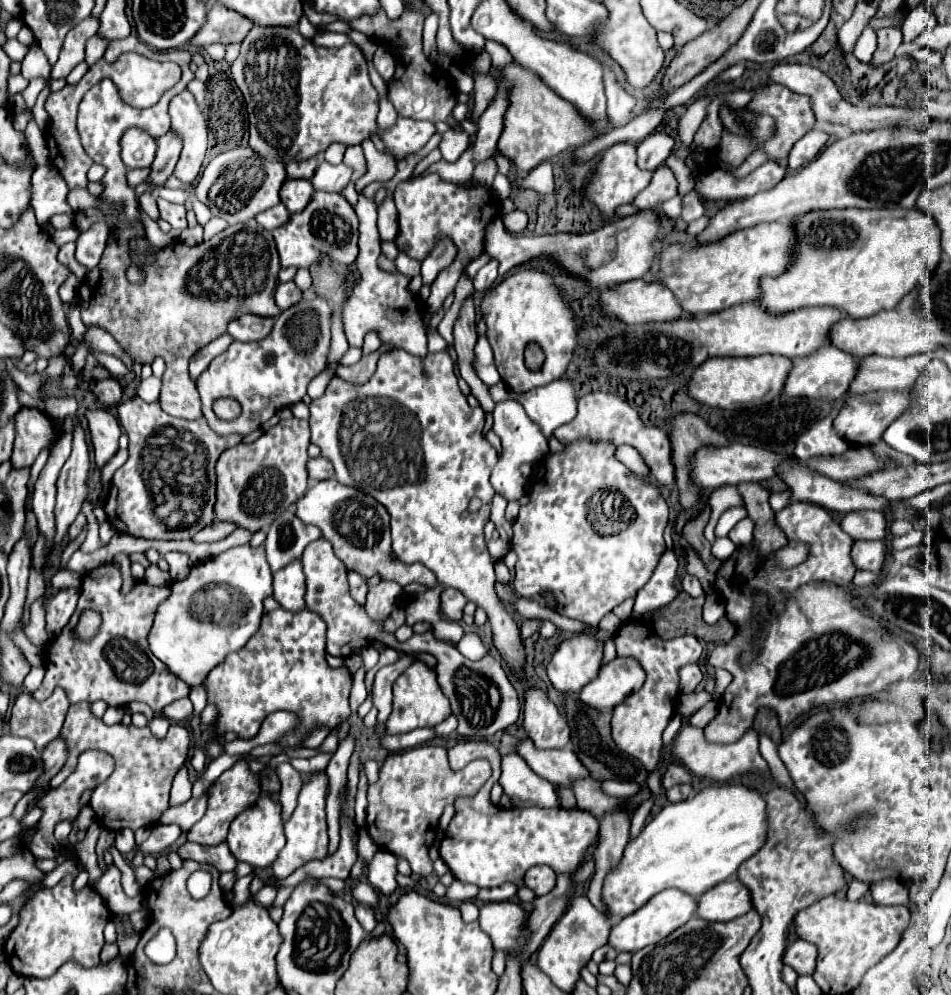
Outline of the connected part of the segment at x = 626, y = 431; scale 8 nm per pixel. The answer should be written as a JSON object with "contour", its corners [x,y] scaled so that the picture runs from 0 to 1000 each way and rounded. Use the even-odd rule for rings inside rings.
{"contour":[[[625,394],[608,401],[608,417],[585,431],[585,441],[593,447],[610,443],[610,439],[620,439],[620,443],[644,443],[644,447],[665,447],[681,467],[683,475],[692,481],[692,487],[709,485],[709,469],[705,465],[705,443],[700,431],[677,427],[669,411],[665,411],[656,401],[640,394]]]}

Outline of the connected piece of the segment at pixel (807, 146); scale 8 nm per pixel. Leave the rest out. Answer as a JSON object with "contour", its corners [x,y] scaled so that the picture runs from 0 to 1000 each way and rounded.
{"contour":[[[852,130],[831,150],[831,154],[829,154],[829,170],[837,172],[843,166],[850,166],[850,162],[856,162],[860,158],[860,154],[864,152],[864,148],[869,146],[871,140],[873,140],[873,136],[869,132],[864,132],[864,130]]]}

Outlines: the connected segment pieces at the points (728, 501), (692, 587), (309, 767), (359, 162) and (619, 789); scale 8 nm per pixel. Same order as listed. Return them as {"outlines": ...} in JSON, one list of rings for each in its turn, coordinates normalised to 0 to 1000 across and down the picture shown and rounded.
{"outlines":[[[[761,487],[761,489],[751,491],[751,493],[747,495],[744,508],[747,508],[749,516],[747,516],[747,524],[744,524],[744,528],[742,528],[740,540],[742,540],[747,546],[751,546],[751,542],[753,542],[751,532],[753,532],[753,526],[755,526],[757,518],[759,518],[763,512],[772,510],[772,508],[780,508],[780,499],[778,499],[778,495],[776,495],[776,491],[774,491],[772,487]]],[[[719,578],[717,582],[717,588],[719,588],[719,594],[726,598],[726,600],[736,600],[740,596],[734,580],[728,580],[728,578]]],[[[336,757],[332,761],[328,761],[328,763],[307,763],[305,767],[315,777],[336,777],[336,775],[343,773],[345,765],[347,765],[347,759]]],[[[368,146],[368,148],[364,148],[362,164],[372,170],[370,182],[374,182],[376,178],[381,178],[381,176],[385,174],[385,162],[383,162],[383,154],[381,154],[381,148],[379,148],[379,146]]],[[[641,783],[633,787],[633,793],[641,799],[669,799],[672,795],[672,790],[666,785],[648,785]]]]}

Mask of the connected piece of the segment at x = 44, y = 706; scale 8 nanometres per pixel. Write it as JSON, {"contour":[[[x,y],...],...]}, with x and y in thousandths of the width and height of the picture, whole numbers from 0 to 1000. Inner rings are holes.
{"contour":[[[57,692],[48,705],[38,705],[34,696],[25,694],[17,701],[13,711],[11,737],[34,743],[38,753],[44,755],[55,743],[63,739],[72,711],[74,705],[65,692]]]}

